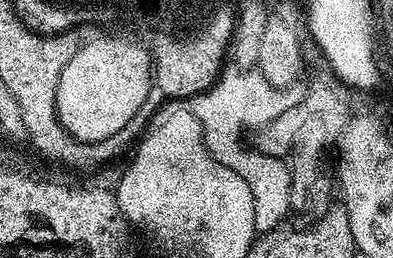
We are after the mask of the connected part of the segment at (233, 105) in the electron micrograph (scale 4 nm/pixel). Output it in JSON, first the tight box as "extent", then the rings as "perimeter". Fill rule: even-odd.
{"extent":[191,66,293,234],"perimeter":[[[229,66],[209,87],[208,92],[202,92],[191,100],[193,113],[201,124],[201,133],[205,135],[205,145],[209,147],[210,154],[219,162],[223,162],[223,166],[239,174],[247,182],[247,186],[251,187],[252,198],[255,199],[255,226],[261,234],[278,227],[282,223],[281,218],[291,212],[289,195],[293,189],[293,176],[286,161],[274,153],[275,148],[267,137],[271,126],[280,118],[285,108],[285,100],[281,96],[284,95],[279,94],[278,89],[271,87],[258,73],[244,72]]]}

